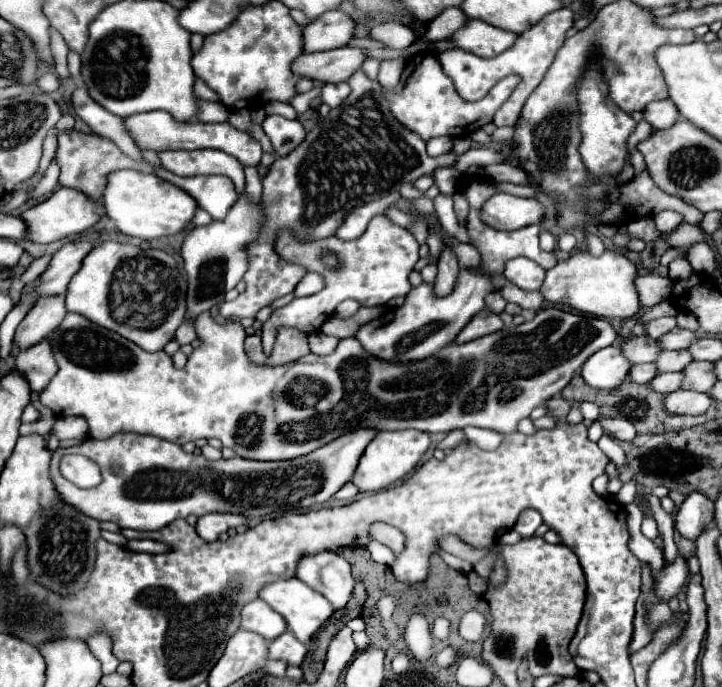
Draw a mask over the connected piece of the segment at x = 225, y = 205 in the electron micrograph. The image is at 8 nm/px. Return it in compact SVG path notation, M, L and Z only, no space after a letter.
M156 170L156 176L164 180L172 180L178 188L184 188L202 210L206 210L214 220L224 220L228 210L240 198L234 182L228 176L192 176L180 178L166 170Z

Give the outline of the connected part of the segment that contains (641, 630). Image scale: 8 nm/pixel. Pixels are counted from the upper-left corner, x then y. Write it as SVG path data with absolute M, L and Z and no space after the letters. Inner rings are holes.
M654 590L650 594L642 594L636 602L636 618L634 618L634 638L630 644L630 652L640 650L642 646L646 646L654 632L668 622L672 616L668 604L658 602L658 598L654 596Z

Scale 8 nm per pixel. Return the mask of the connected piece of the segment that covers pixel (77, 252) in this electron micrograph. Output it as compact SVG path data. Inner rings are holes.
M74 242L74 244L66 244L64 248L60 248L52 256L46 272L40 276L40 286L36 288L34 302L42 296L64 294L68 288L68 282L80 270L82 260L92 250L92 246L94 244L90 244L90 242Z

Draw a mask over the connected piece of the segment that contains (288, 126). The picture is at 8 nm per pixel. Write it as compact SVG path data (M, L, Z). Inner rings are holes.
M266 116L262 128L266 136L272 140L272 146L278 156L290 154L306 138L304 126L298 120L288 120L284 116Z

